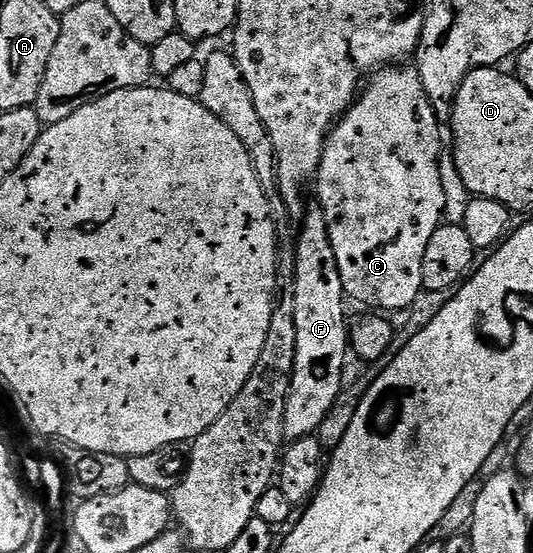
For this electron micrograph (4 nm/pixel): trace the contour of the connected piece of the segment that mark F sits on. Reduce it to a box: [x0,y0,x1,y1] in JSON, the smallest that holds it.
[282,206,348,441]

